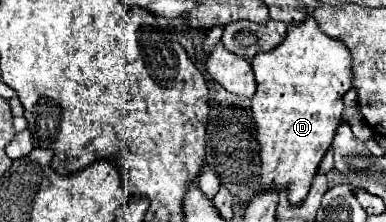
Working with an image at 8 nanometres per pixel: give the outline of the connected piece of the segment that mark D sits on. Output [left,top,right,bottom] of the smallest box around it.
[250,18,352,206]

